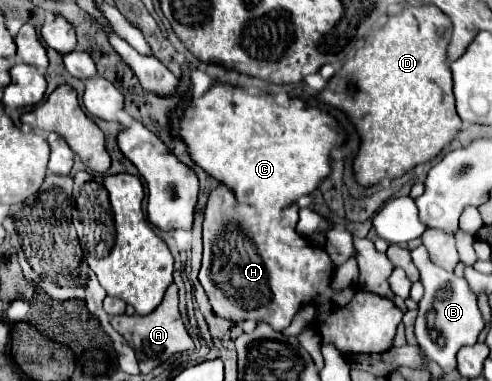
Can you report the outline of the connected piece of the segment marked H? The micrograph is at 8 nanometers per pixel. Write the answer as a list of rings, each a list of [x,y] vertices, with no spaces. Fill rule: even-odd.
[[[219,185],[211,191],[207,207],[205,207],[205,221],[203,221],[203,265],[199,271],[199,283],[203,285],[213,311],[229,321],[245,321],[255,319],[257,323],[269,323],[273,329],[285,329],[293,315],[305,307],[313,305],[317,309],[317,329],[321,333],[323,343],[335,345],[343,357],[355,355],[371,355],[371,353],[385,353],[393,345],[393,337],[397,325],[403,319],[403,311],[389,299],[367,293],[361,287],[347,287],[345,291],[337,291],[331,287],[333,277],[333,263],[325,247],[315,247],[309,239],[301,237],[295,231],[299,207],[291,205],[285,207],[279,219],[263,219],[253,209],[243,209],[229,187]]]

